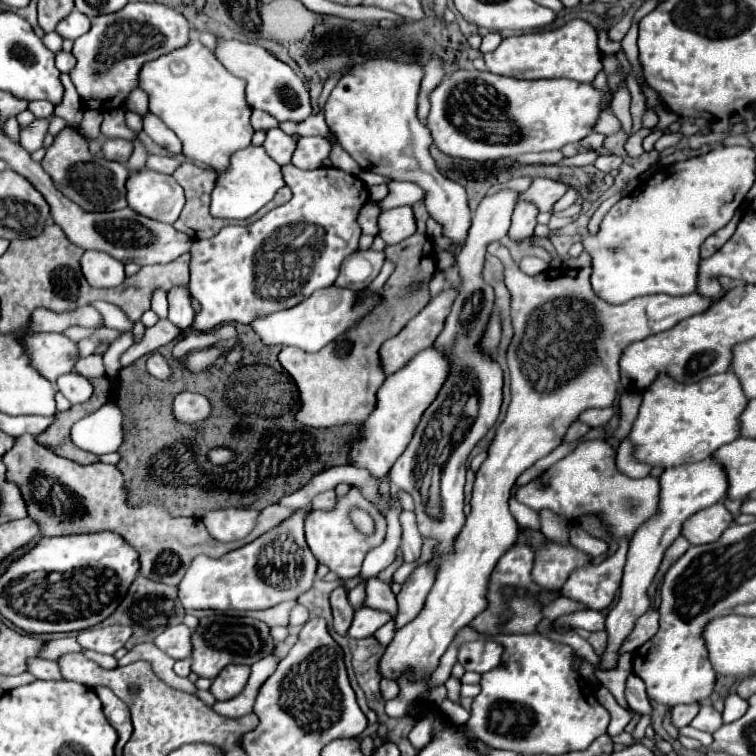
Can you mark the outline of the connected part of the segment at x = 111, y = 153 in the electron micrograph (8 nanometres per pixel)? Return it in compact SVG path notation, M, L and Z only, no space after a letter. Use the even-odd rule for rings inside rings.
M115 138L115 140L105 140L105 144L103 144L103 156L107 160L115 160L115 162L125 164L131 154L133 154L133 144L127 140Z

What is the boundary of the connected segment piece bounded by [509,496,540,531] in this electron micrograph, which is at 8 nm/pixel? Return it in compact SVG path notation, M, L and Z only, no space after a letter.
M514 496L509 499L509 509L519 526L531 527L533 530L540 531L538 513L518 502Z

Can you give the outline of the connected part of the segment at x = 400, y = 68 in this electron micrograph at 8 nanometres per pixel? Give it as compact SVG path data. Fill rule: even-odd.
M369 60L337 82L325 102L325 122L361 170L421 186L425 190L423 204L429 216L443 226L443 236L451 240L449 252L457 254L457 246L465 242L471 226L471 210L467 206L465 188L439 174L435 160L429 156L429 144L433 142L431 132L417 118L421 78L423 70L415 62Z

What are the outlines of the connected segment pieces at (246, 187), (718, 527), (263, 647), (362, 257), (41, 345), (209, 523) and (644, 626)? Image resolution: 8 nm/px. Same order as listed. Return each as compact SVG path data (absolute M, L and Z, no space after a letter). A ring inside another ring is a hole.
M247 146L231 156L229 170L223 172L217 180L215 190L211 194L210 214L215 218L245 220L253 216L259 208L263 208L283 184L285 182L281 178L281 166L267 156L263 146Z
M723 502L713 504L701 512L695 512L687 524L683 524L681 536L685 536L691 544L709 544L715 542L727 526L733 524L733 514L727 512Z
M211 614L199 620L199 626L191 634L191 672L199 678L213 680L227 664L255 664L273 652L275 644L269 636L269 626L249 618L249 616L227 616L227 614Z
M357 250L353 256L349 256L334 283L338 287L348 287L355 289L355 292L367 288L375 276L379 274L385 258L383 252L373 252L373 250Z
M39 332L23 338L27 356L31 356L31 366L55 382L61 374L67 374L77 360L77 346L61 334Z
M227 508L227 510L213 510L203 516L203 524L207 526L209 534L215 540L231 542L245 538L257 520L257 510L253 508Z
M649 608L637 622L627 640L621 644L619 652L635 652L639 646L643 646L647 640L651 640L659 630L659 610Z

